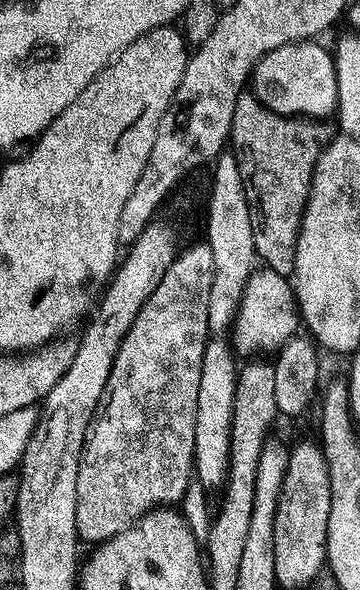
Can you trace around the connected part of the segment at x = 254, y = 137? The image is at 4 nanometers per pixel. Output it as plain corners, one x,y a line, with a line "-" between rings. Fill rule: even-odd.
242,93
235,101
229,143
245,182
256,258
268,270
286,277
293,273
297,234
313,184
313,170
323,145
331,138
330,128
328,131
324,125
316,118
273,112
253,93

